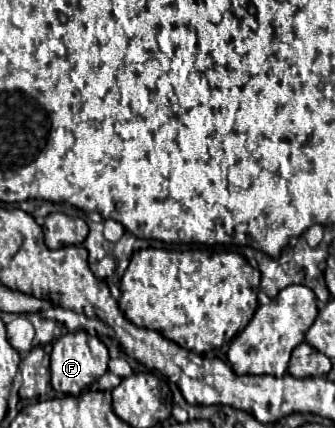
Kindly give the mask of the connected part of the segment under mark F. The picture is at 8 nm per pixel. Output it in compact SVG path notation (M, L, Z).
M85 330L67 332L55 340L51 352L51 386L55 392L77 396L105 372L107 360L91 354Z

